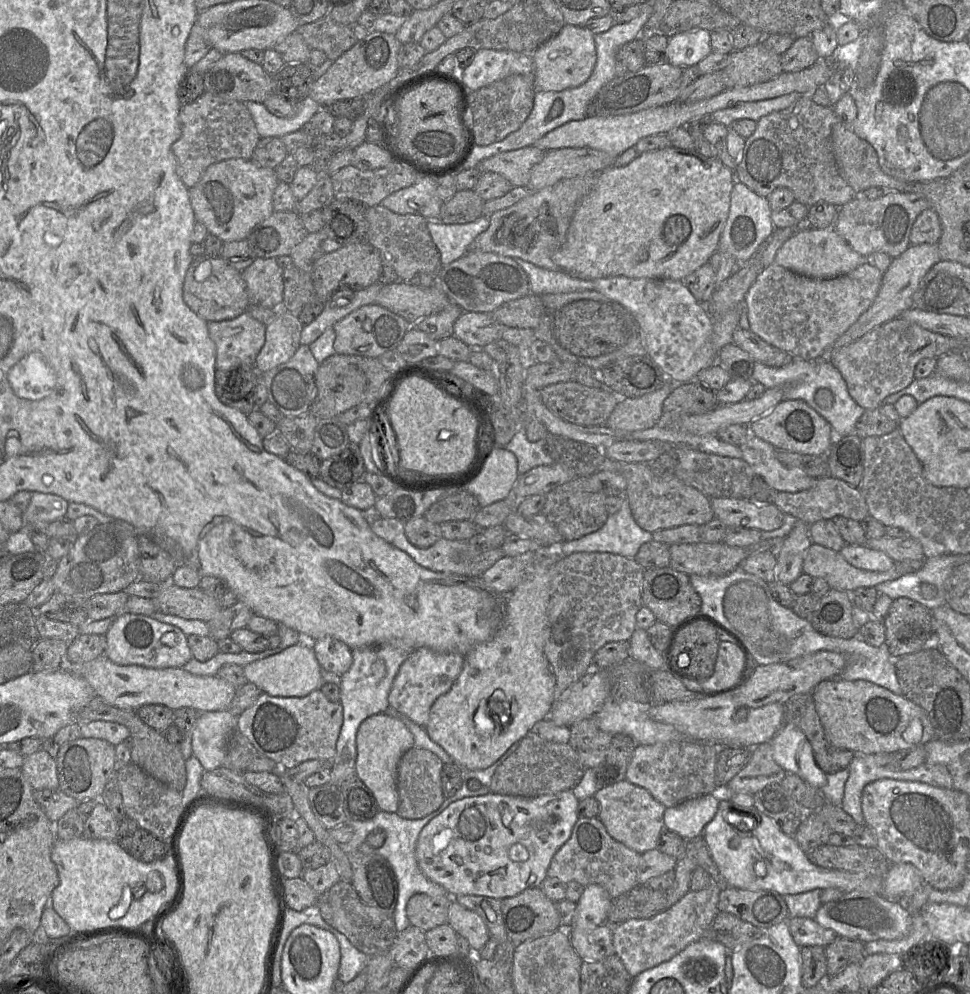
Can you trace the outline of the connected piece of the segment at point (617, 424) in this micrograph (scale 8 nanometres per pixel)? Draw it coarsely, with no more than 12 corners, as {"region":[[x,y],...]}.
{"region":[[677,384],[636,398],[620,397],[605,426],[615,432],[659,423]]}

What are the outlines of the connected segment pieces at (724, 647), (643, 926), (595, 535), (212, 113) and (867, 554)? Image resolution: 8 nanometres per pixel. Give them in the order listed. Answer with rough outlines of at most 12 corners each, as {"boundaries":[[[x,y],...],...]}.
{"boundaries":[[[720,641],[714,673],[697,681],[702,694],[739,685],[739,657],[748,656],[733,642]],[[723,886],[688,891],[647,919],[611,926],[634,978],[700,940]],[[624,496],[599,530],[555,548],[560,557],[608,552],[634,560],[652,533]],[[209,92],[183,104],[173,143],[188,189],[214,163],[251,159],[245,103]],[[846,544],[839,553],[862,570],[886,572],[895,565],[885,553]]]}

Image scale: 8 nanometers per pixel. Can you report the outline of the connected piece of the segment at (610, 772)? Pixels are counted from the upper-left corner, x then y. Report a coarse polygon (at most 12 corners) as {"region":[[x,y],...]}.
{"region":[[613,735],[605,760],[592,768],[602,787],[625,779],[636,746]]}

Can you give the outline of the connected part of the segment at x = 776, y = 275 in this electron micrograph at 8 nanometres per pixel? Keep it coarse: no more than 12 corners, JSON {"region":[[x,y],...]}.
{"region":[[772,263],[744,297],[749,330],[819,359],[883,273],[817,279]]}

